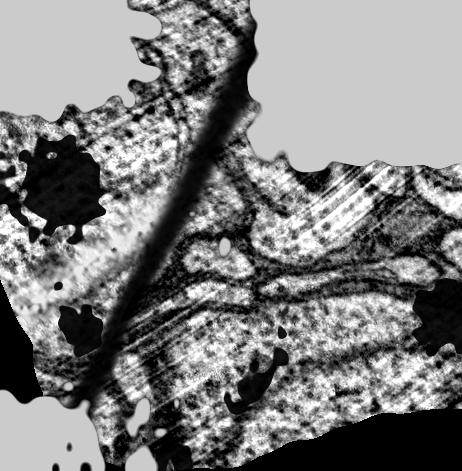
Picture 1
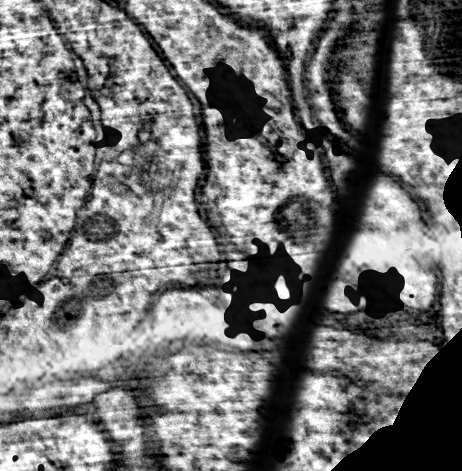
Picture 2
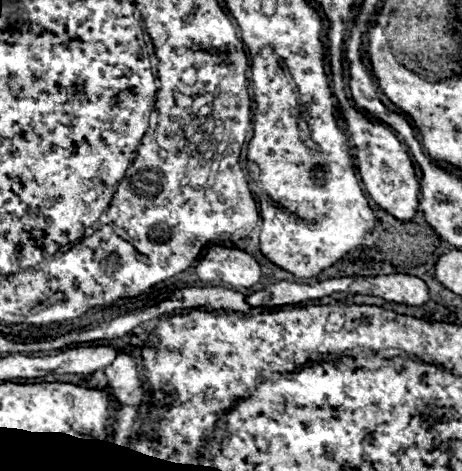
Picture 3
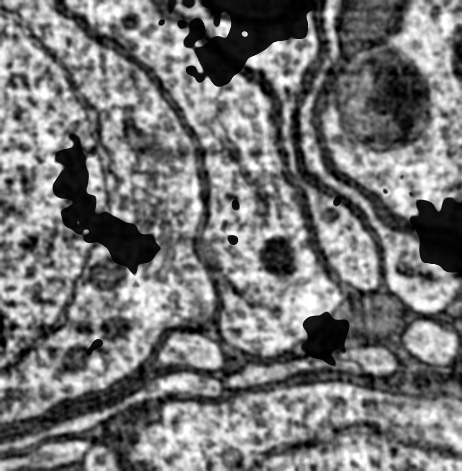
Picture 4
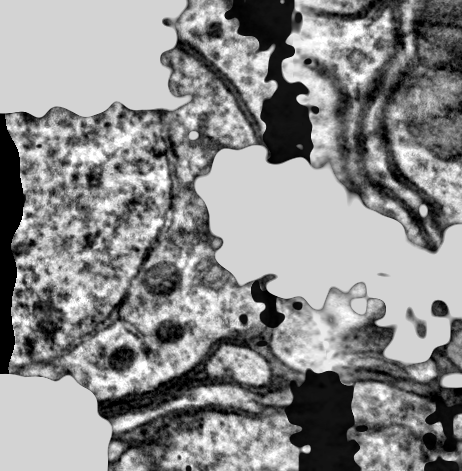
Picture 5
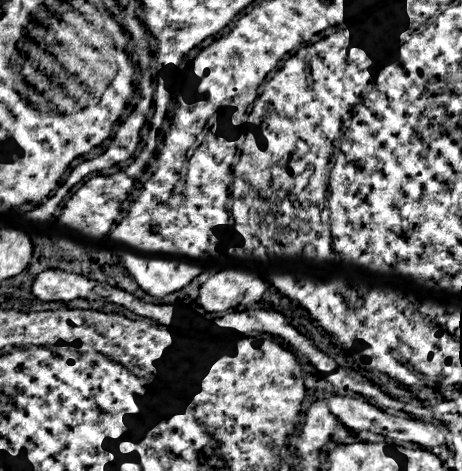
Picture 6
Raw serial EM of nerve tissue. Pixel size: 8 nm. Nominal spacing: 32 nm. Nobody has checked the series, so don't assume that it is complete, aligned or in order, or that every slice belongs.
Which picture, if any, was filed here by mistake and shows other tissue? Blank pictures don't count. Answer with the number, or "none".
none

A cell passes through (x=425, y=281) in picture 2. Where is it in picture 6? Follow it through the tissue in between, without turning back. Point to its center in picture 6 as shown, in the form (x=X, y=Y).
(x=10, y=252)

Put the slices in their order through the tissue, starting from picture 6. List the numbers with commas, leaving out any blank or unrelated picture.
6, 3, 5, 4, 1, 2

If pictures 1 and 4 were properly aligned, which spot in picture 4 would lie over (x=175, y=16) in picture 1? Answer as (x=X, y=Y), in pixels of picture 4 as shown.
(x=109, y=71)

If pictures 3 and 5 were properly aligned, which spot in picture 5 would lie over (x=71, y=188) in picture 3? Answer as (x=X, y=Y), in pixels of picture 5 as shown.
(x=83, y=282)

